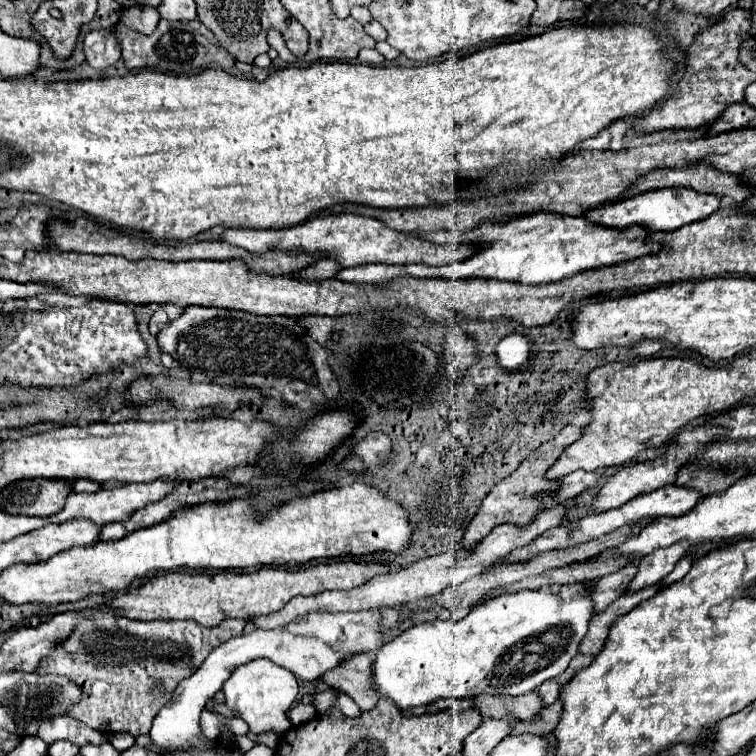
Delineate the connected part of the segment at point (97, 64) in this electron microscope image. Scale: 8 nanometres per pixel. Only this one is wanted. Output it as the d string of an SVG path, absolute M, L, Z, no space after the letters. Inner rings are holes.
M92 30L90 34L86 34L84 54L86 62L98 70L104 70L114 62L118 62L120 44L114 38L114 30Z

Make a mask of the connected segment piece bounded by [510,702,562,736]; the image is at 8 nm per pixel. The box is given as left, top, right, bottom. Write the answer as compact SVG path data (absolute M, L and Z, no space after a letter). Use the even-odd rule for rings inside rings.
M554 702L552 706L548 708L542 708L532 720L526 720L526 722L518 722L510 734L522 734L522 732L530 732L530 734L536 734L536 736L546 736L550 734L558 720L560 720L560 712L562 712L562 702Z

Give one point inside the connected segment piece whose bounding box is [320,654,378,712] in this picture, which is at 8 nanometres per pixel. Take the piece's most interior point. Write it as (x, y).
(352, 677)

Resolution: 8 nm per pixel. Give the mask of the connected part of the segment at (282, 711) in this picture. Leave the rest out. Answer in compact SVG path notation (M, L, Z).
M266 658L252 660L234 670L234 674L224 682L222 692L226 694L226 706L234 712L234 716L242 718L254 734L268 732L268 730L272 730L276 734L284 734L286 730L290 730L292 724L290 724L286 712L298 694L296 676L290 670L270 662Z

